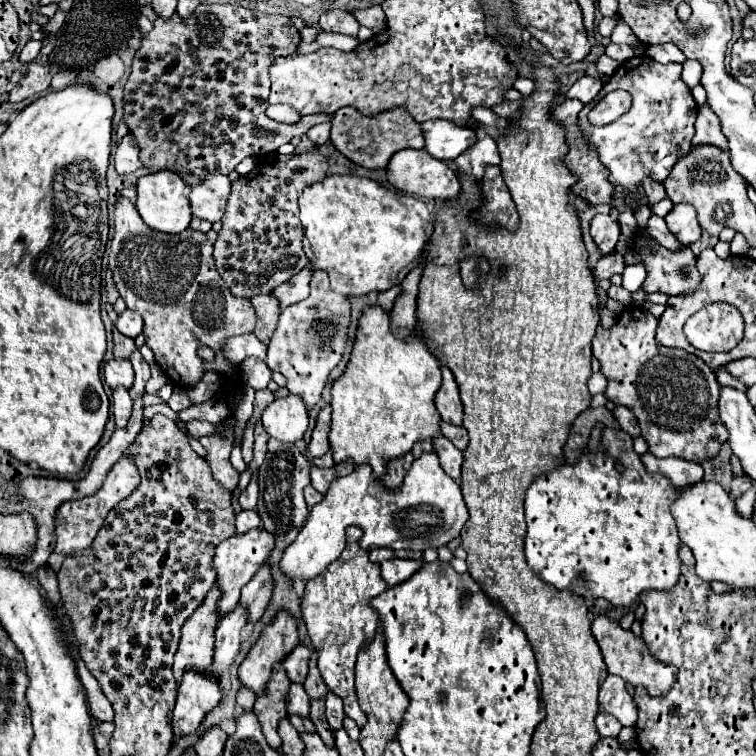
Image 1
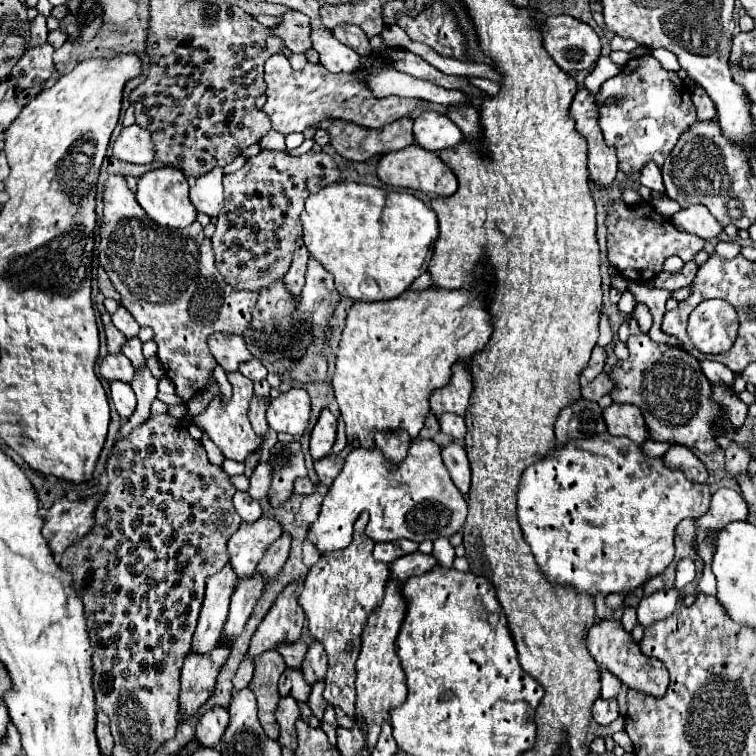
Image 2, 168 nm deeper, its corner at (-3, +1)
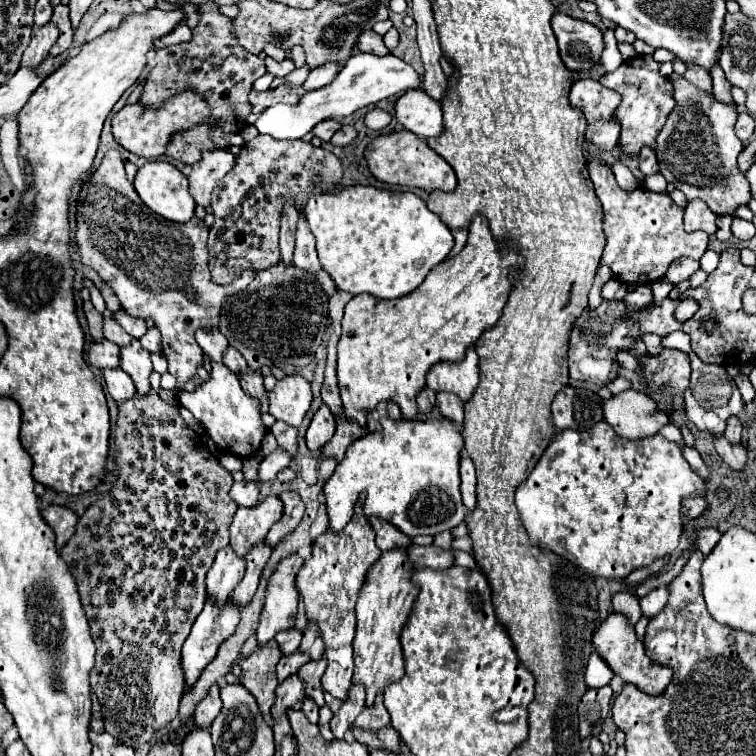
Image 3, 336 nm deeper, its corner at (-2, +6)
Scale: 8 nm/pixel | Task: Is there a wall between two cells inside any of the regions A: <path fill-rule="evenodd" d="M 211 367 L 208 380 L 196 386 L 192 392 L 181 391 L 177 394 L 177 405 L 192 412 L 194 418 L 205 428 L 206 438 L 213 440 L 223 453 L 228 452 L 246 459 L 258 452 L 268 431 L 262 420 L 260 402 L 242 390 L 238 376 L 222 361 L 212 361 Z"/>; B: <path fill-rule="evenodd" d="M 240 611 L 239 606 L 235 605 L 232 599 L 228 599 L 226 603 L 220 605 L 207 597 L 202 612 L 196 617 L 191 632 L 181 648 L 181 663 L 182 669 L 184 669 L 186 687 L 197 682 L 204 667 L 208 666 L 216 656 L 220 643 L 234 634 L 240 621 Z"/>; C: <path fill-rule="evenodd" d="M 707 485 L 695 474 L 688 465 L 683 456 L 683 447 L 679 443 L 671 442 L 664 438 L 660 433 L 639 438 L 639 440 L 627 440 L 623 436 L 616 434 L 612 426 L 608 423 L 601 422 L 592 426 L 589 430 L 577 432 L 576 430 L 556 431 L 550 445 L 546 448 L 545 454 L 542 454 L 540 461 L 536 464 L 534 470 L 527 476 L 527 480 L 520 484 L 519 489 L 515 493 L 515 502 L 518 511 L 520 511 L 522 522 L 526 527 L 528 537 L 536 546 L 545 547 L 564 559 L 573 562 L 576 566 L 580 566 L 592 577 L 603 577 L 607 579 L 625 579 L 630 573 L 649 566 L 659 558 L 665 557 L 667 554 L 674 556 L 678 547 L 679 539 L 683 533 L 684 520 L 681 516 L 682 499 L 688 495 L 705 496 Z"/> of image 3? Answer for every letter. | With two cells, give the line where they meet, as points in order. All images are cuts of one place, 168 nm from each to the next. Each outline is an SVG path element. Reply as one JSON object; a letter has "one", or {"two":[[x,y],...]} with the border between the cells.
{"A":"one","B":"one","C":"one"}

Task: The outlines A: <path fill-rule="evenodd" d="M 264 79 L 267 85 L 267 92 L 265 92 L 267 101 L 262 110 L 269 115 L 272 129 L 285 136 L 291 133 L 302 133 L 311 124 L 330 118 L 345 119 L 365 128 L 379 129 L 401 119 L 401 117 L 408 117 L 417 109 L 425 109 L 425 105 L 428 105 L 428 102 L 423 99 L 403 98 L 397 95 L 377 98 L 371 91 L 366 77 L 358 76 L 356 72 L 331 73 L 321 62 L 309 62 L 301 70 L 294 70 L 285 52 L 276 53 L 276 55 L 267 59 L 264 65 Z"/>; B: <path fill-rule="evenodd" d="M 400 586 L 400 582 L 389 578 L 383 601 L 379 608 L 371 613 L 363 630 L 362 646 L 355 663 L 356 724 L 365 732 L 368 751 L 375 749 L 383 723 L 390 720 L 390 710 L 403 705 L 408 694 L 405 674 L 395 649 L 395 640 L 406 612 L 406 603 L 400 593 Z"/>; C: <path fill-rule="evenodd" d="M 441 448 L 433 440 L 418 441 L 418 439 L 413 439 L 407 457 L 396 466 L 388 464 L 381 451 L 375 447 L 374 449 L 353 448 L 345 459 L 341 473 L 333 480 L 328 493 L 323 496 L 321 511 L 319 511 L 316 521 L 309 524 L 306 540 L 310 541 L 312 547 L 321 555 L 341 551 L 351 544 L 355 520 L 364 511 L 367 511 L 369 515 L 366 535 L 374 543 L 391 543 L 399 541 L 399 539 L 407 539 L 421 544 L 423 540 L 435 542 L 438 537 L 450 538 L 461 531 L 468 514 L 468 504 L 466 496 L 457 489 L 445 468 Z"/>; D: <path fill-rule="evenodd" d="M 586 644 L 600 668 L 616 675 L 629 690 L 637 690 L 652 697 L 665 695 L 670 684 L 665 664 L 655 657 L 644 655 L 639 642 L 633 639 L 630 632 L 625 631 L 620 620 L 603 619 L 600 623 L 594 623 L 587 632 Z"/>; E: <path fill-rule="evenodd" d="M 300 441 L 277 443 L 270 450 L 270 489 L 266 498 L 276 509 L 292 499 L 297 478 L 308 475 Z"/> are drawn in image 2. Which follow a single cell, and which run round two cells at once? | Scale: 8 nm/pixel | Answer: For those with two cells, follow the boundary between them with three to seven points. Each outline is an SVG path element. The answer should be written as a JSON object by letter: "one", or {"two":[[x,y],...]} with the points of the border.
{"A":"one","B":"one","C":"one","D":"one","E":"one"}

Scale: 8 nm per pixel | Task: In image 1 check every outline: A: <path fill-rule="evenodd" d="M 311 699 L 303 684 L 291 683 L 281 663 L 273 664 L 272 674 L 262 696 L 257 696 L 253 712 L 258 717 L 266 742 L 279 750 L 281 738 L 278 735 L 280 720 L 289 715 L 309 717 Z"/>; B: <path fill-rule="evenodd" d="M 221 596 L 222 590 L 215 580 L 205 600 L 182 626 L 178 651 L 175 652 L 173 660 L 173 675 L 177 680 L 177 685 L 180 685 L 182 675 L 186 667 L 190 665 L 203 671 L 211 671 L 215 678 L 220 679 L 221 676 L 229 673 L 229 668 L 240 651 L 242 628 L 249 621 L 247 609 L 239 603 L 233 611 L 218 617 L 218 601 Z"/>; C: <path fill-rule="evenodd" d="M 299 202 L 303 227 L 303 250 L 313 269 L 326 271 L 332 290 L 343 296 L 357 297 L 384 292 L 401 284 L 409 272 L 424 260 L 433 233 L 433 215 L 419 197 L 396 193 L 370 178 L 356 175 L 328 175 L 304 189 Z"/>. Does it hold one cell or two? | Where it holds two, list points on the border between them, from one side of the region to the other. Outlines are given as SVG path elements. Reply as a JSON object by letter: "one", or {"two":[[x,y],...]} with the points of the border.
{"A":{"two":[[290,682],[285,696],[285,709],[289,714]]},"B":{"two":[[219,617],[214,632],[214,649],[209,670]]},"C":"one"}

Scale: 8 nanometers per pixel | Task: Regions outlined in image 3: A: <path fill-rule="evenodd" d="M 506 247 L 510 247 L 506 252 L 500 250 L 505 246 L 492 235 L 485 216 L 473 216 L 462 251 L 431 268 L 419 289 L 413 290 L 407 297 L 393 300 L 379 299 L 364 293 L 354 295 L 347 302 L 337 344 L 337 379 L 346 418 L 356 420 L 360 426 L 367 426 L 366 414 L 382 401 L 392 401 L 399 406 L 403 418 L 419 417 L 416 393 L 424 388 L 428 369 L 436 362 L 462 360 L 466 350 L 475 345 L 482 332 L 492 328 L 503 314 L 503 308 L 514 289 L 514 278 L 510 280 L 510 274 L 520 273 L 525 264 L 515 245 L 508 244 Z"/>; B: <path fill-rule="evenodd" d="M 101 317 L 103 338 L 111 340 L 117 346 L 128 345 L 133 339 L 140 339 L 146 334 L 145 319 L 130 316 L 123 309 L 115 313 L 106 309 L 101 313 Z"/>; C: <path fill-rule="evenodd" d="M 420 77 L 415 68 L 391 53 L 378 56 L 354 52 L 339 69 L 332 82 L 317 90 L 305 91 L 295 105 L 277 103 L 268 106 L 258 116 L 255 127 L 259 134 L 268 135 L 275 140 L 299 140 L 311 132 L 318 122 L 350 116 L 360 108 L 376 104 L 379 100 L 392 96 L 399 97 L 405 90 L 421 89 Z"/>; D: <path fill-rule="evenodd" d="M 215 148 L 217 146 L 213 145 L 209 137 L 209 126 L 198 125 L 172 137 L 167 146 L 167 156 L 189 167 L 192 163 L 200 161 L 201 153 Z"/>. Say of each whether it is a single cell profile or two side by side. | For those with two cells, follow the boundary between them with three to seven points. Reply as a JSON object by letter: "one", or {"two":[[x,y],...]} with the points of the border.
{"A":"one","B":{"two":[[115,313],[114,318],[116,321],[133,338]]},"C":"one","D":"one"}

